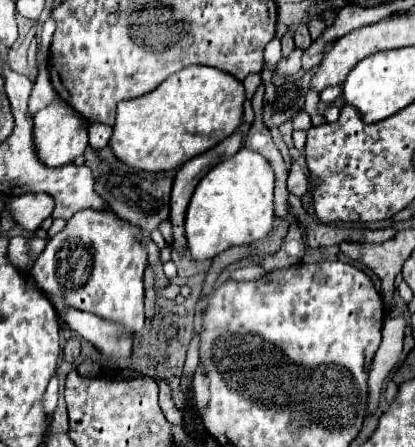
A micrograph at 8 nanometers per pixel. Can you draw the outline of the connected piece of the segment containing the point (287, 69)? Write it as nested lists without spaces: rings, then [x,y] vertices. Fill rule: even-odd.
[[[292,51],[288,59],[282,59],[282,61],[278,63],[276,73],[280,73],[280,75],[292,75],[292,73],[298,73],[298,71],[302,69],[300,59],[302,59],[302,51]]]

